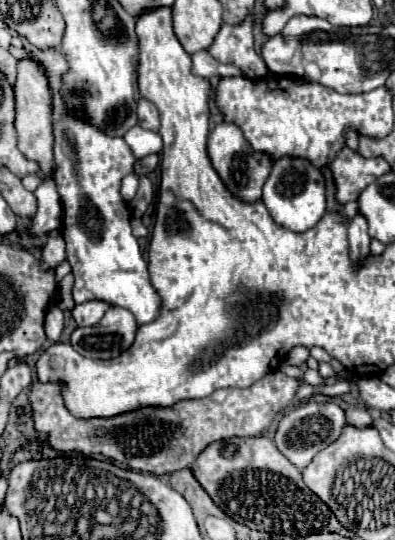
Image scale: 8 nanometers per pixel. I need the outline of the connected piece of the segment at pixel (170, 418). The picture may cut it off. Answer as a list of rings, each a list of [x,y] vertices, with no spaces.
[[[305,369],[301,381],[293,379],[289,375],[285,375],[283,371],[273,371],[267,373],[263,379],[259,379],[255,385],[247,387],[247,389],[219,389],[215,393],[211,393],[209,397],[203,399],[189,399],[189,401],[179,401],[177,405],[169,407],[169,409],[137,409],[125,415],[117,415],[113,419],[75,419],[63,405],[61,399],[61,383],[33,383],[29,401],[33,405],[33,421],[35,421],[35,429],[39,435],[45,435],[47,443],[59,451],[79,451],[83,455],[103,455],[115,463],[119,463],[125,469],[137,469],[137,471],[149,471],[153,475],[171,475],[173,471],[185,469],[189,467],[199,453],[215,443],[215,441],[223,441],[223,439],[231,439],[231,437],[253,437],[253,435],[261,435],[271,421],[275,419],[275,415],[289,405],[289,401],[295,399],[299,385],[321,385],[323,379],[319,377],[317,371],[313,369]]]

